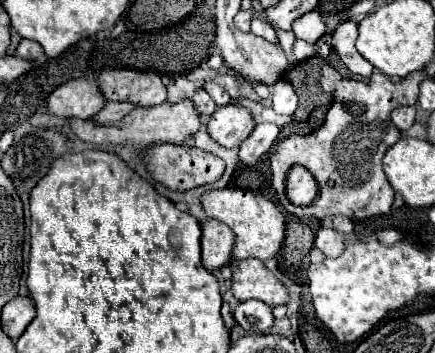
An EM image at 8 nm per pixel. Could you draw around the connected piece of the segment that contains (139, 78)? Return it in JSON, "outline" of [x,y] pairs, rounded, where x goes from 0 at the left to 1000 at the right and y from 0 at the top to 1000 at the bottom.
{"outline":[[[234,193],[225,249],[248,289],[303,289],[317,300],[372,295],[382,283],[382,244],[354,204],[322,204],[299,193]]]}

